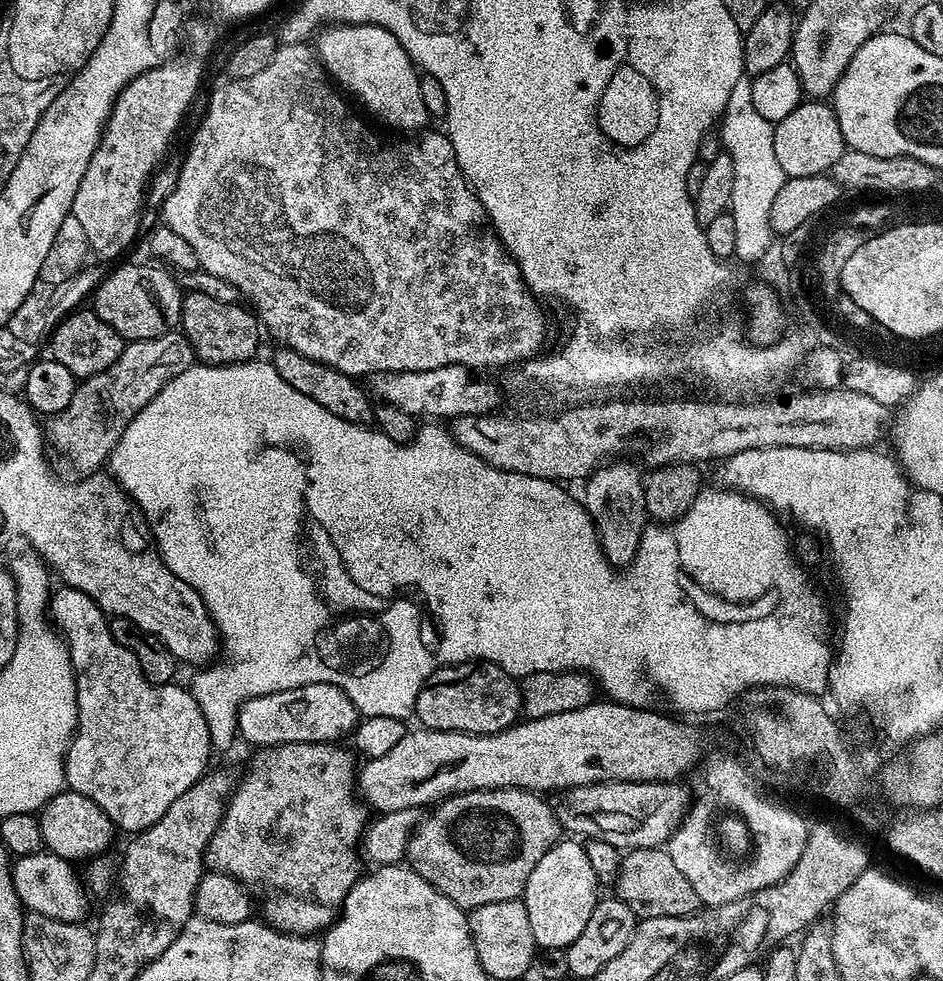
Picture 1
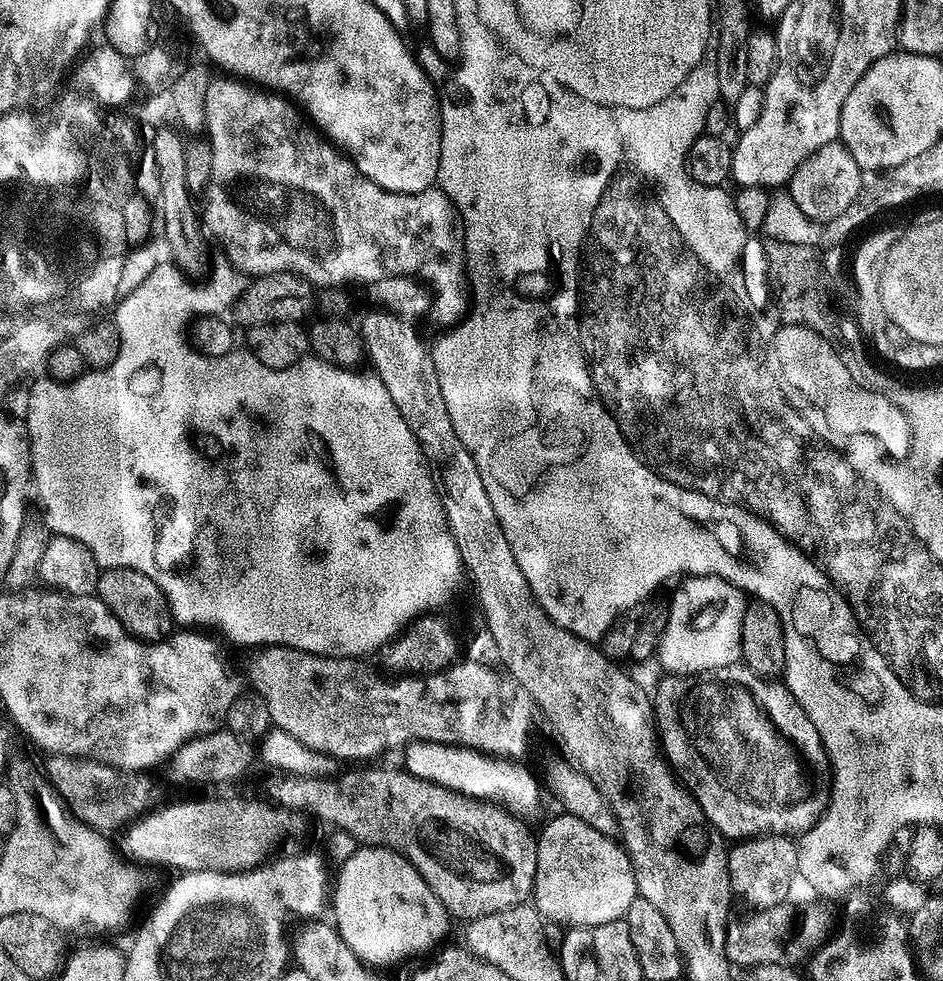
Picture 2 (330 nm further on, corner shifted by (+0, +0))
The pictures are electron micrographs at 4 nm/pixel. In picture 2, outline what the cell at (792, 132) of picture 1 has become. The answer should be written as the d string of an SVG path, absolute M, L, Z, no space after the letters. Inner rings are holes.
M834 139L826 142L826 146L814 150L814 154L810 154L810 158L806 158L806 162L802 162L798 170L794 170L786 185L786 192L792 196L803 214L806 214L806 218L821 226L837 217L853 202L858 195L861 179L862 170L858 162L854 162L854 154L850 154L850 150L846 150L839 139Z

